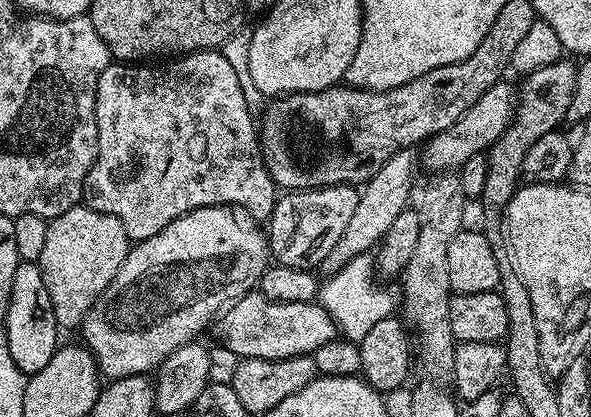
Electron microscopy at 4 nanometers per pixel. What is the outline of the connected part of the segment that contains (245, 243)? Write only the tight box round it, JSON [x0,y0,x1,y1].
[79,205,271,379]

